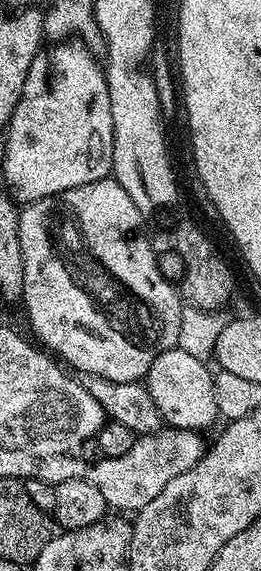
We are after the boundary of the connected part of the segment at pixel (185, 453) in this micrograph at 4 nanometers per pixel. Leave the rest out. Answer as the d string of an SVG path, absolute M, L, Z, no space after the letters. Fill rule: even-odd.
M164 429L159 433L141 435L136 444L122 453L122 457L113 459L100 459L97 463L91 464L90 478L92 484L106 497L108 504L113 504L120 513L135 513L140 511L162 489L166 489L166 481L174 481L178 473L186 473L195 463L201 459L206 450L205 436L199 431L177 431L175 429Z

